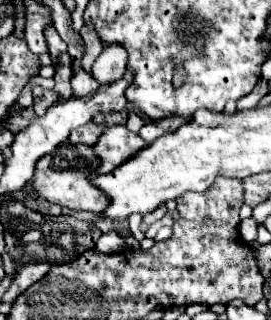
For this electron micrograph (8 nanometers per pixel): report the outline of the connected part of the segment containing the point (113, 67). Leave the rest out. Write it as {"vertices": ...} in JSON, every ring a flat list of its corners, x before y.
{"vertices":[[109,45,93,63,91,73,101,85,111,85,125,75,125,61,125,49,121,49,121,45]]}

